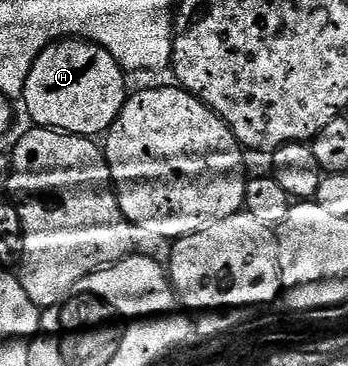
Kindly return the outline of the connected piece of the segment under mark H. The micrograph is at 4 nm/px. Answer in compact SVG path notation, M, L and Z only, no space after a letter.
M53 42L34 60L25 81L23 103L33 121L30 123L37 128L60 130L63 134L104 135L126 100L125 78L126 71L109 52L94 42Z

